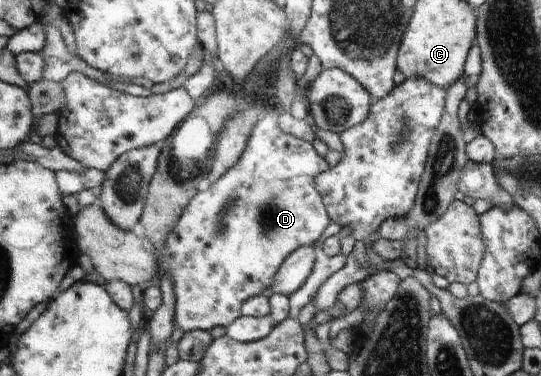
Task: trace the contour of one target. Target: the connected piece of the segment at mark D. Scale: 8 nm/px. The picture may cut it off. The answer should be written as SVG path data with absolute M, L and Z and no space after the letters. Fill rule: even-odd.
M268 110L268 113L257 120L254 129L250 131L250 137L248 137L248 143L246 143L246 149L240 157L240 161L236 165L232 166L230 171L226 171L222 177L218 178L218 181L211 183L210 187L205 191L199 191L192 197L191 203L187 205L186 211L180 217L179 223L175 225L175 229L172 229L170 235L167 238L167 245L162 254L158 256L158 275L161 273L168 273L170 275L170 281L172 281L172 291L174 291L175 299L175 313L174 313L174 328L179 328L183 333L189 331L202 330L210 331L213 327L228 327L235 319L242 316L241 313L244 303L252 297L258 297L259 295L268 294L268 291L272 289L272 281L276 279L276 273L280 271L280 266L284 263L284 260L291 255L292 252L296 252L300 248L312 247L316 242L321 241L322 234L328 224L331 222L330 214L327 212L327 208L323 203L323 195L316 189L316 177L320 173L324 173L331 165L325 160L325 157L320 157L314 149L313 143L304 141L304 139L298 138L291 134L287 134L280 128L278 124L278 117L281 110Z

